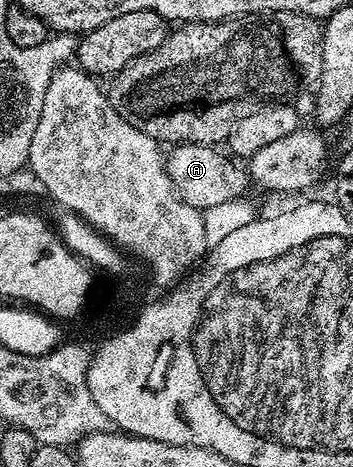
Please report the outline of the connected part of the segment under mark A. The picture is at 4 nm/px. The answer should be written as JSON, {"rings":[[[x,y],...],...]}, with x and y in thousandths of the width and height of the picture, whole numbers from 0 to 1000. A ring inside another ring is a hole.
{"rings":[[[504,308],[473,328],[476,379],[538,441],[569,450],[603,445],[629,433],[683,426],[700,413],[691,409],[708,403],[700,366],[683,353],[677,360],[654,332],[632,334],[623,323],[620,315],[595,308]]]}

